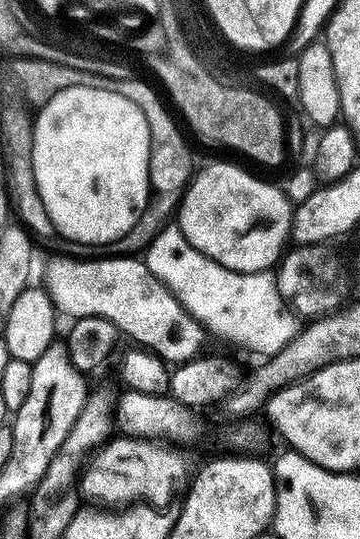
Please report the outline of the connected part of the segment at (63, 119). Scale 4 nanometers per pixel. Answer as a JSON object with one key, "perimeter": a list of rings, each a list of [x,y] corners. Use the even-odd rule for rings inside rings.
{"perimeter":[[[74,85],[49,99],[47,108],[39,113],[37,132],[33,135],[33,143],[29,146],[30,176],[35,182],[37,191],[41,195],[41,203],[49,215],[49,219],[55,224],[55,233],[58,236],[68,237],[79,245],[104,245],[110,246],[112,242],[121,240],[130,228],[138,223],[142,215],[139,205],[143,205],[145,191],[147,189],[147,125],[143,125],[143,117],[135,113],[135,105],[127,105],[119,97],[111,97],[111,93],[98,93],[96,88],[88,85]]]}

